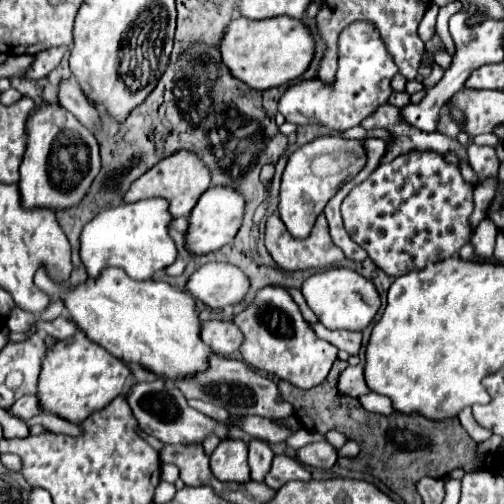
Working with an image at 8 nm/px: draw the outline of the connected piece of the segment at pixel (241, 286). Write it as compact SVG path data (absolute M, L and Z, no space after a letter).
M212 262L198 268L184 286L184 292L202 300L210 308L226 308L238 304L248 290L248 278L232 264Z

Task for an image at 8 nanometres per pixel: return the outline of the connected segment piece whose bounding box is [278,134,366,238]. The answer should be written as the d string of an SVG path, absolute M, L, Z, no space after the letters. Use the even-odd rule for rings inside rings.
M338 134L314 138L312 142L292 152L282 174L278 212L294 238L306 238L310 234L318 214L322 214L328 200L340 190L340 186L348 178L348 164L350 164L350 176L356 176L364 168L366 164L364 154L366 154L364 140L346 140Z

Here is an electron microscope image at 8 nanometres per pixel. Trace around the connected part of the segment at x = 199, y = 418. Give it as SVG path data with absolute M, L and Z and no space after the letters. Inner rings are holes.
M162 380L138 382L138 384L130 386L130 390L126 392L126 400L128 400L128 406L132 408L132 412L138 420L138 426L146 434L150 434L162 442L168 442L168 444L202 444L206 434L218 434L222 440L228 438L226 424L216 422L216 420L200 414L198 410L190 408L186 404L184 394L176 386L166 384Z

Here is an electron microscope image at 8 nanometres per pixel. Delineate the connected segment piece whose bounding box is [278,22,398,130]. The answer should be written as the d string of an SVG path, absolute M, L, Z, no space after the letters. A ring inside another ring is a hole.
M356 22L350 24L338 39L340 64L338 76L332 86L322 80L302 80L292 84L278 102L278 110L296 126L304 124L324 124L332 130L348 130L358 126L366 116L370 116L378 106L386 104L392 94L390 80L398 72L390 54L386 52L380 34L372 24ZM336 88L336 90L334 90Z

